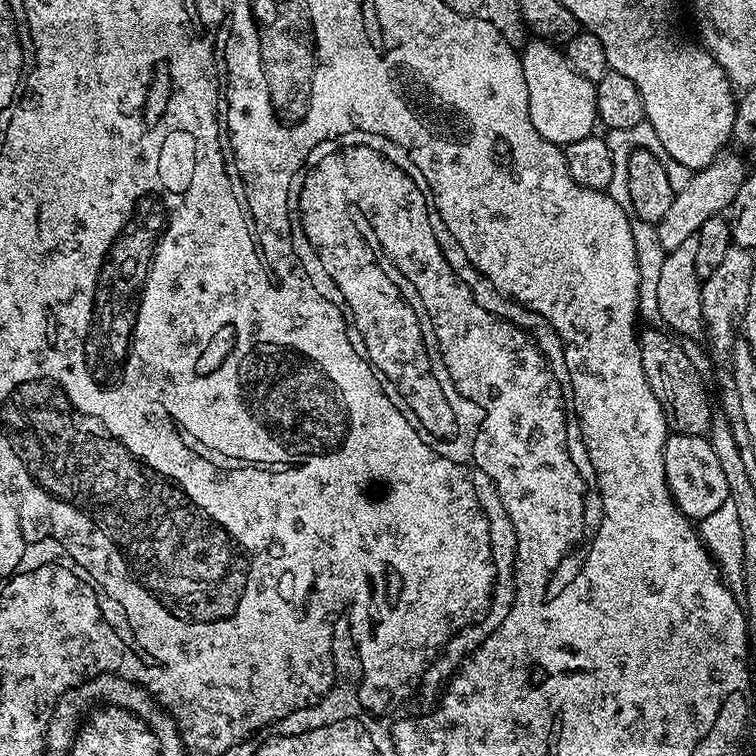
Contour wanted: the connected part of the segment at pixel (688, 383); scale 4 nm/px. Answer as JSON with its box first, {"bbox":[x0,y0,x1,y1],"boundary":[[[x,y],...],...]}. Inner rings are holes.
{"bbox":[638,326,710,437],"boundary":[[[656,326],[645,328],[648,329],[645,332],[643,329],[638,336],[642,370],[646,374],[646,382],[650,382],[650,390],[654,390],[654,398],[658,398],[658,402],[664,407],[664,417],[669,429],[681,436],[707,437],[710,431],[708,392],[704,389],[703,378],[700,377],[701,369],[667,331],[659,332]]]}

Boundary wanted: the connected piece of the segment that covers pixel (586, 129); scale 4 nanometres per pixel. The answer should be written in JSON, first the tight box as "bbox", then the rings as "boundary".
{"bbox":[520,39,599,147],"boundary":[[[529,39],[520,53],[527,88],[527,112],[534,130],[560,147],[593,135],[599,119],[595,83],[574,71],[567,55],[551,41]]]}

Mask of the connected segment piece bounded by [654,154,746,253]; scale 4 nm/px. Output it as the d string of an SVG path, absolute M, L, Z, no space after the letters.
M721 155L713 160L710 166L693 171L692 176L684 184L684 189L676 192L674 202L670 202L670 210L666 210L666 218L655 225L656 241L659 242L665 253L682 246L686 238L696 235L696 231L706 222L706 218L714 218L727 213L731 209L734 198L742 186L746 175L746 160L743 155Z

